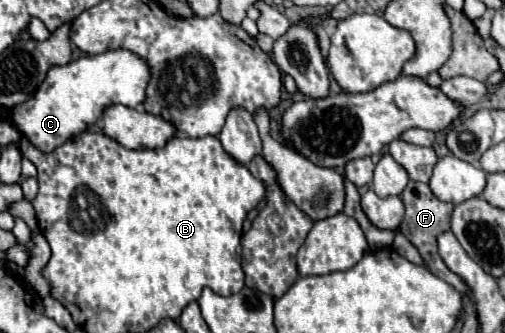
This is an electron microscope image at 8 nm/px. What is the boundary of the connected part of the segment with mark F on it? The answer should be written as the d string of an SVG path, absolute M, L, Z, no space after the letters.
M409 181L409 185L405 187L405 191L401 193L401 201L405 203L405 219L403 223L399 225L399 231L419 249L423 261L425 261L425 267L427 271L431 271L433 275L441 277L443 281L451 283L451 287L455 291L459 291L461 295L469 295L469 287L467 283L455 275L453 271L447 269L447 265L441 261L439 253L437 253L437 237L445 231L449 231L449 217L453 213L453 203L445 203L445 201L439 201L437 197L433 197L433 191L429 189L427 183L417 183L417 181Z

